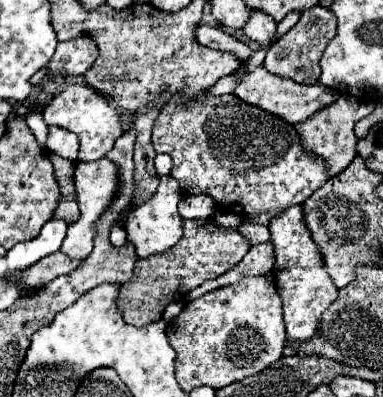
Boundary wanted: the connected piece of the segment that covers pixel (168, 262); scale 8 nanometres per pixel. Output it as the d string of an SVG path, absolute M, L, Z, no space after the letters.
M185 220L185 234L173 250L153 256L149 260L137 260L137 272L129 284L121 286L119 308L127 324L145 326L161 320L163 310L171 302L185 300L187 292L231 270L249 252L249 242L239 232L221 232L213 220Z

